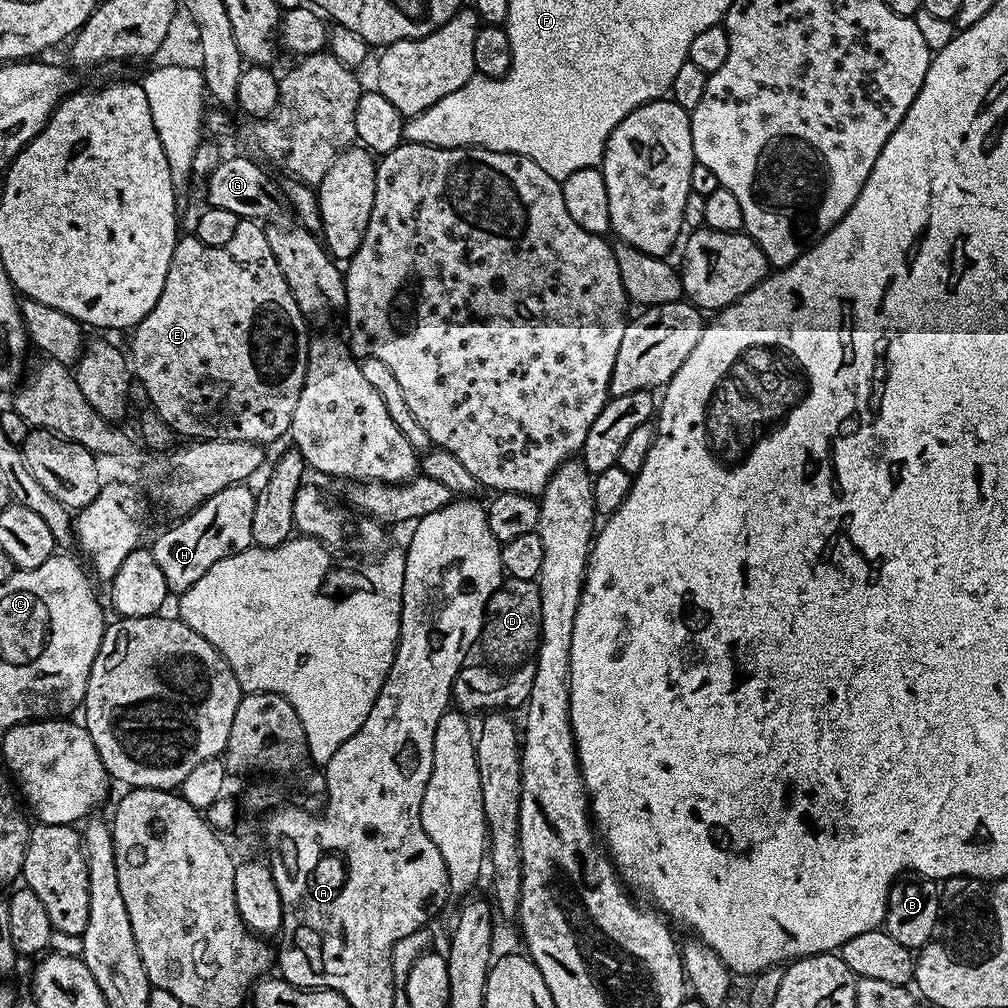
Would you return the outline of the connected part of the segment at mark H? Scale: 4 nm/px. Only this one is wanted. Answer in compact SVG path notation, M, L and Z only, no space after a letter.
M247 483L226 486L226 490L218 490L206 502L202 502L193 512L175 521L173 528L168 528L153 544L150 551L154 554L154 562L158 570L166 578L169 593L179 594L190 590L214 562L222 562L222 558L230 558L242 550L253 547L250 534L250 522L254 520L254 502L256 492L248 489Z

